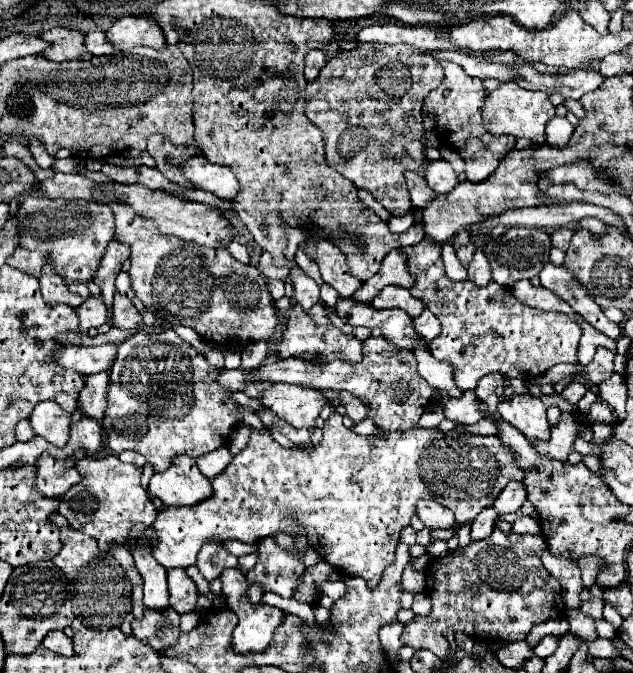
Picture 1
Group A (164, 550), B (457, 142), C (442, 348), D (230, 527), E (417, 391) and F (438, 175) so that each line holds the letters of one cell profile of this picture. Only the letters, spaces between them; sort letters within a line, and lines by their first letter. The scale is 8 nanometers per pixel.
A D
B
C
E
F

